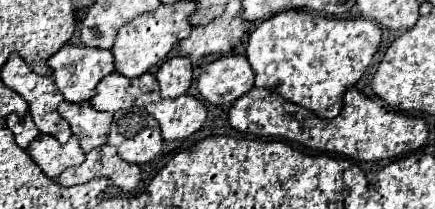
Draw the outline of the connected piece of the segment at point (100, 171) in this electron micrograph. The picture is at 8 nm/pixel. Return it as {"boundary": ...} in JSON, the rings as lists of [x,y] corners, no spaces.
{"boundary":[[[102,145],[92,149],[86,155],[84,163],[76,167],[68,167],[68,171],[62,171],[56,181],[62,187],[72,187],[72,185],[86,183],[94,177],[108,177],[116,187],[130,193],[136,189],[140,181],[140,167],[122,161],[116,153],[116,147]]]}

